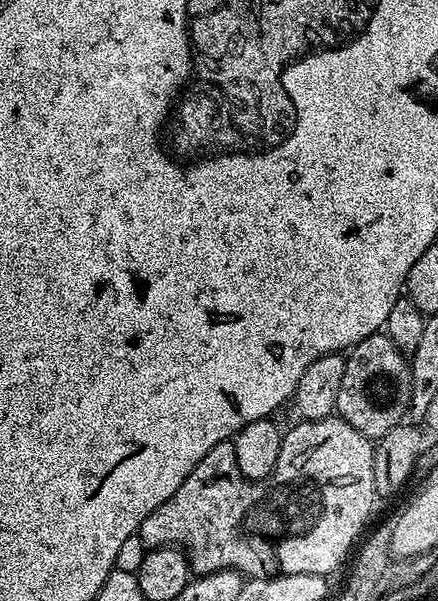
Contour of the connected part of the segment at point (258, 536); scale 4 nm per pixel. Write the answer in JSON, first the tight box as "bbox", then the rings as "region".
{"bbox":[138,414,377,578],"region":[[[338,414],[326,416],[320,420],[303,420],[296,428],[286,429],[283,432],[281,454],[277,454],[277,466],[273,470],[273,474],[263,480],[250,480],[245,478],[245,474],[241,474],[241,470],[237,466],[234,443],[231,440],[226,440],[213,446],[213,450],[209,450],[209,454],[205,454],[205,458],[201,458],[201,462],[197,462],[193,474],[189,474],[189,478],[185,478],[185,482],[181,482],[177,494],[173,494],[173,498],[169,498],[169,502],[161,502],[161,506],[157,506],[157,510],[153,510],[153,514],[149,514],[149,518],[145,518],[145,522],[141,522],[138,536],[146,549],[168,546],[182,548],[187,554],[190,571],[195,576],[208,576],[214,572],[230,570],[238,572],[244,578],[250,578],[250,576],[270,578],[272,576],[288,576],[289,574],[317,574],[330,577],[331,572],[337,571],[342,566],[343,559],[348,555],[347,560],[352,555],[357,544],[355,539],[362,534],[363,527],[366,526],[367,519],[370,518],[371,511],[374,510],[375,503],[377,503],[375,483],[373,482],[374,457],[375,444],[372,440],[365,434],[353,430],[353,426],[349,426],[349,422],[345,422]]]}

